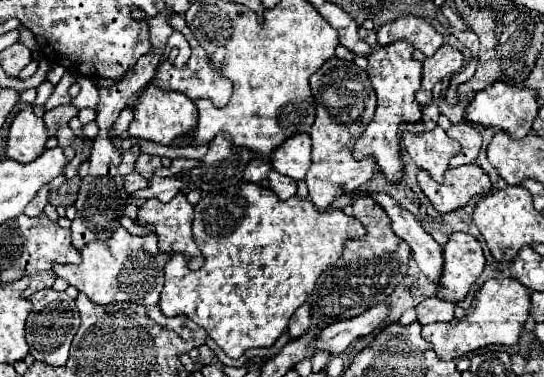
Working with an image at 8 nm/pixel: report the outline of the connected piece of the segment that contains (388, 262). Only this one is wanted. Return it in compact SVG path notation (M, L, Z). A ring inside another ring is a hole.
M357 196L351 206L353 216L365 226L367 234L361 240L347 240L339 262L319 276L315 290L307 298L307 304L311 306L313 326L329 326L329 322L317 324L317 318L353 318L363 314L371 306L385 302L387 296L407 274L411 250L407 242L403 242L391 232L391 222L385 210L379 210L379 206L369 196Z

